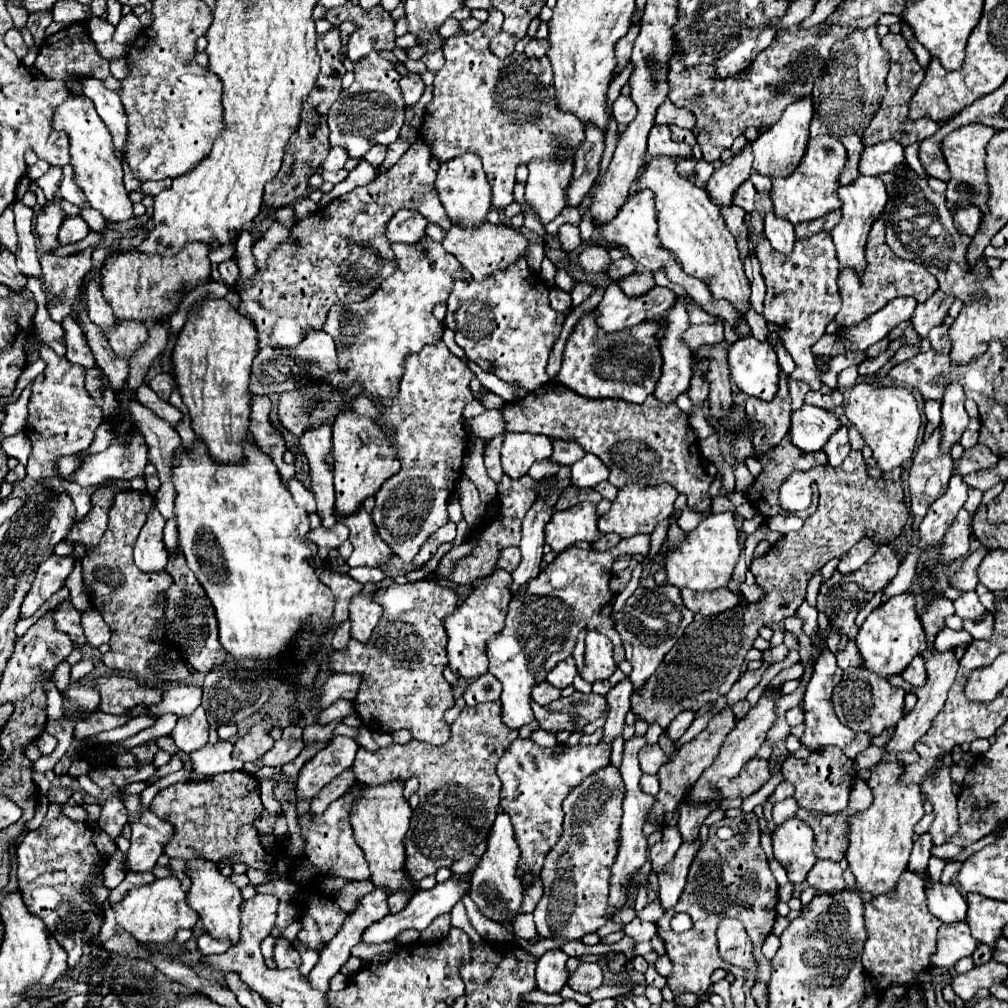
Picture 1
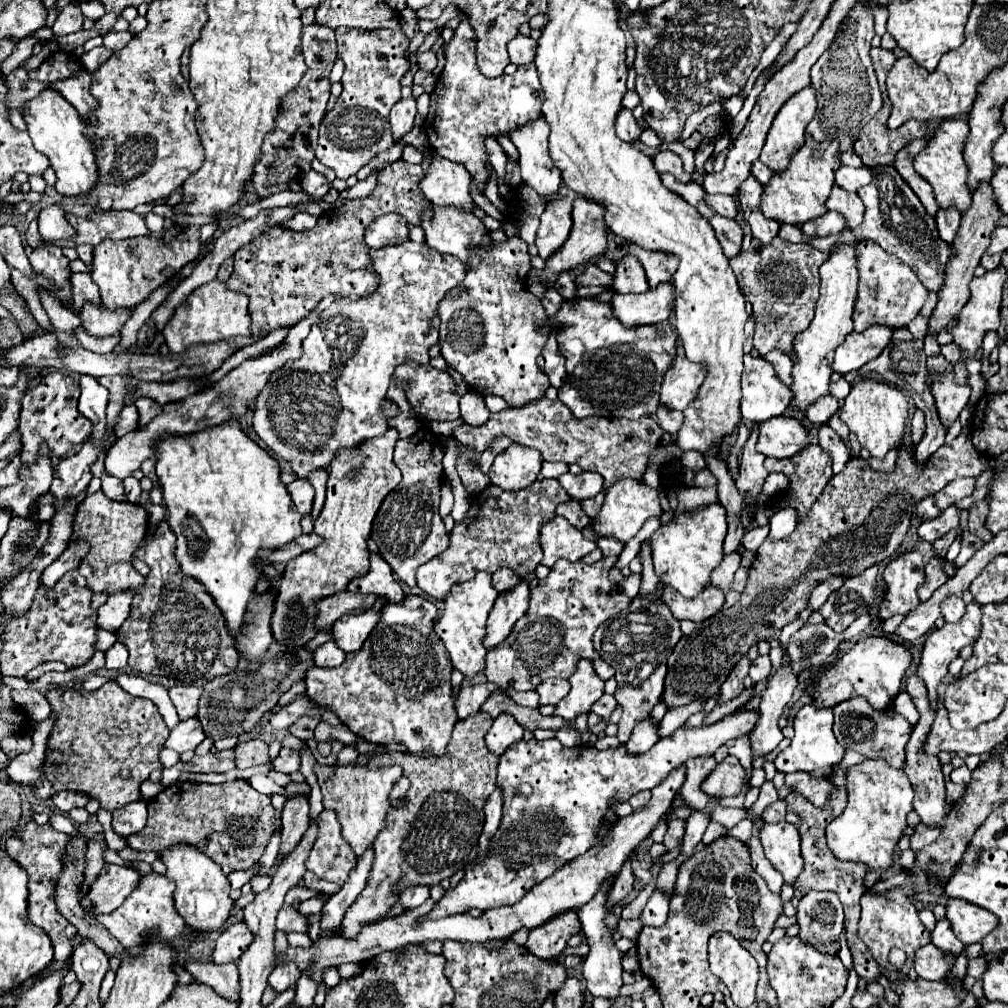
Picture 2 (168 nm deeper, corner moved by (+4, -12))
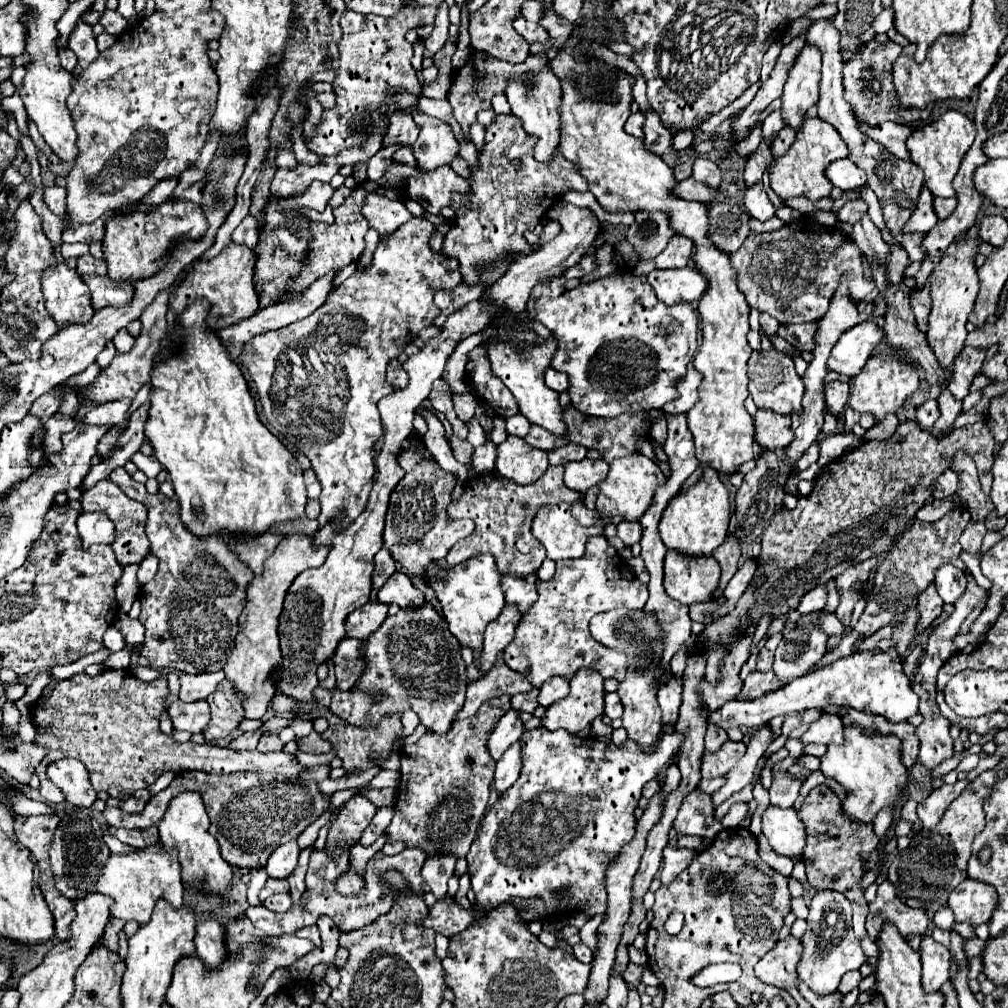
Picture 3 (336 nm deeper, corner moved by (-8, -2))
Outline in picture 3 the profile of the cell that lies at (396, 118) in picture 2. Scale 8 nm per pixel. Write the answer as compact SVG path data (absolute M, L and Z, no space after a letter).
M418 107L394 113L394 117L390 117L390 127L386 137L382 139L382 145L392 145L392 143L414 145L414 137L418 137L418 123L412 117L414 113L418 113Z

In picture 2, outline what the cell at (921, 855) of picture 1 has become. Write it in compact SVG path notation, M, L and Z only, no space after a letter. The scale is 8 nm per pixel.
M920 821L920 823L914 827L914 833L910 835L910 847L912 847L912 851L916 851L916 849L920 849L920 847L932 843L932 841L936 841L936 837L942 833L942 827L944 827L944 825L930 827L930 825L926 825L926 823Z

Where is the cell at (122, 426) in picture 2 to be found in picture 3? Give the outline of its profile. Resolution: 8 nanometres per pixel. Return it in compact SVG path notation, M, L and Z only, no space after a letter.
M128 401L102 403L96 409L92 409L90 413L86 413L84 421L92 423L92 425L120 425L126 421L128 409L130 409Z

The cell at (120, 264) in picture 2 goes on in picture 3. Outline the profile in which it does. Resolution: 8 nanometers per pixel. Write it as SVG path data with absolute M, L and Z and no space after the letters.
M174 197L168 199L166 203L158 205L158 207L138 207L132 213L126 213L126 215L120 215L120 217L112 217L112 219L106 221L106 235L104 235L104 241L102 241L104 243L102 245L104 261L108 265L108 277L112 281L116 281L116 283L122 283L122 281L136 283L136 281L148 279L148 277L156 275L170 261L172 249L176 249L182 243L202 239L206 231L208 231L208 219L202 213L202 209L196 203L192 203L192 201L174 199Z

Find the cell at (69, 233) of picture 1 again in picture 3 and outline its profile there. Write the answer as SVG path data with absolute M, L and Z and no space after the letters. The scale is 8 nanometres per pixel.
M46 187L44 189L44 201L48 205L48 209L58 215L58 217L66 217L66 189L64 187Z

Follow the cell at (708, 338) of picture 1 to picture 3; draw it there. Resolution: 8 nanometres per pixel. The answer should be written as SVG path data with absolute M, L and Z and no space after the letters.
M688 367L688 373L676 385L680 397L670 401L666 407L662 407L664 413L686 413L698 401L700 381L702 381L702 375L698 371L694 371L692 367Z

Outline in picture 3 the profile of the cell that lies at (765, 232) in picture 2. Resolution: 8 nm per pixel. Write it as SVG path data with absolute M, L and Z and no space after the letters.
M762 183L750 187L750 189L744 193L744 205L746 205L748 213L750 213L752 217L756 217L758 221L768 221L768 219L772 219L772 217L776 215L776 209L774 209L774 205L770 203L770 199L768 199L768 195L766 195Z

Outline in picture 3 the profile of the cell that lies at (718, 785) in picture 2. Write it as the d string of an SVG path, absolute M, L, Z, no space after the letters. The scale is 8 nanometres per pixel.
M728 741L726 747L722 747L718 753L704 753L702 757L702 777L704 779L714 779L714 777L724 777L734 765L740 761L740 757L746 753L746 745Z

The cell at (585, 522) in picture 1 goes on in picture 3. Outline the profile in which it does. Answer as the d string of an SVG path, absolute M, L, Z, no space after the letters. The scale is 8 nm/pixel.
M568 503L542 507L532 525L534 537L546 547L552 561L576 559L586 551L586 541L592 535L602 535L602 527L582 527L570 511Z

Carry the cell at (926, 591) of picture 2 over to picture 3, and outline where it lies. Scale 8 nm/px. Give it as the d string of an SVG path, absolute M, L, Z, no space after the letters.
M930 583L926 587L926 591L922 591L918 595L918 609L920 609L920 623L918 623L918 629L924 631L926 627L932 625L934 619L940 617L942 613L942 597L938 595L938 589L936 589L936 583Z

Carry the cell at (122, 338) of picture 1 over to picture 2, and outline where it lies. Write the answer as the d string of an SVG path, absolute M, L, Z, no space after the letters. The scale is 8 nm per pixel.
M86 303L80 309L82 327L88 331L88 335L94 337L110 337L118 333L130 315L132 311L106 311L106 307L96 303Z

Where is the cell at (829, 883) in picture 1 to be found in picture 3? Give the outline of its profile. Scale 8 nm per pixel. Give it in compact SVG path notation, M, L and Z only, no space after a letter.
M816 891L810 901L810 915L806 921L808 929L802 937L804 953L802 961L798 963L798 975L812 991L820 995L832 993L838 989L846 971L860 969L864 963L864 951L852 931L852 903L840 891Z

